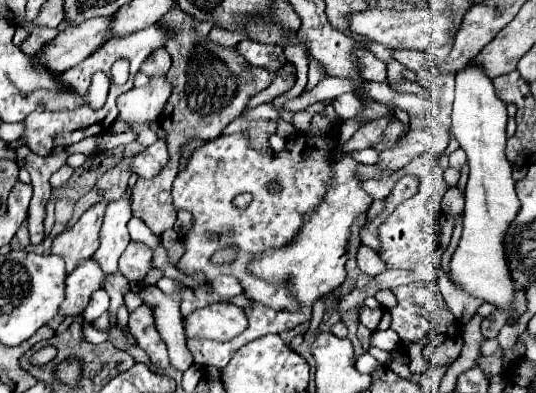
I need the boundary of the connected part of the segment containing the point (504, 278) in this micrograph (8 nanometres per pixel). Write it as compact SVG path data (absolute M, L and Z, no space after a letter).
M467 62L465 68L457 70L455 76L455 102L453 102L453 136L457 138L457 142L461 144L461 148L465 150L467 158L469 158L469 182L467 182L467 192L465 192L465 222L463 222L463 234L459 240L457 250L451 256L449 262L449 278L451 282L467 292L473 298L481 298L483 302L493 304L495 308L503 308L507 310L511 316L507 320L509 326L515 326L517 318L513 316L513 302L515 302L515 280L511 278L511 268L507 262L507 254L505 254L505 234L509 224L515 220L517 212L519 212L519 198L515 194L515 180L513 180L513 166L507 160L505 148L507 148L507 104L499 98L493 80L487 78L487 74L483 72L483 66L471 64Z

